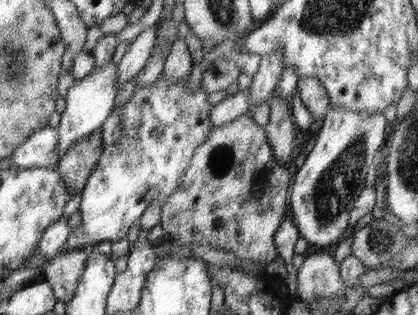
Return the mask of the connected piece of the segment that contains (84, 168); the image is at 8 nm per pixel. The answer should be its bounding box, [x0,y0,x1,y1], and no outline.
[55,133,103,195]

